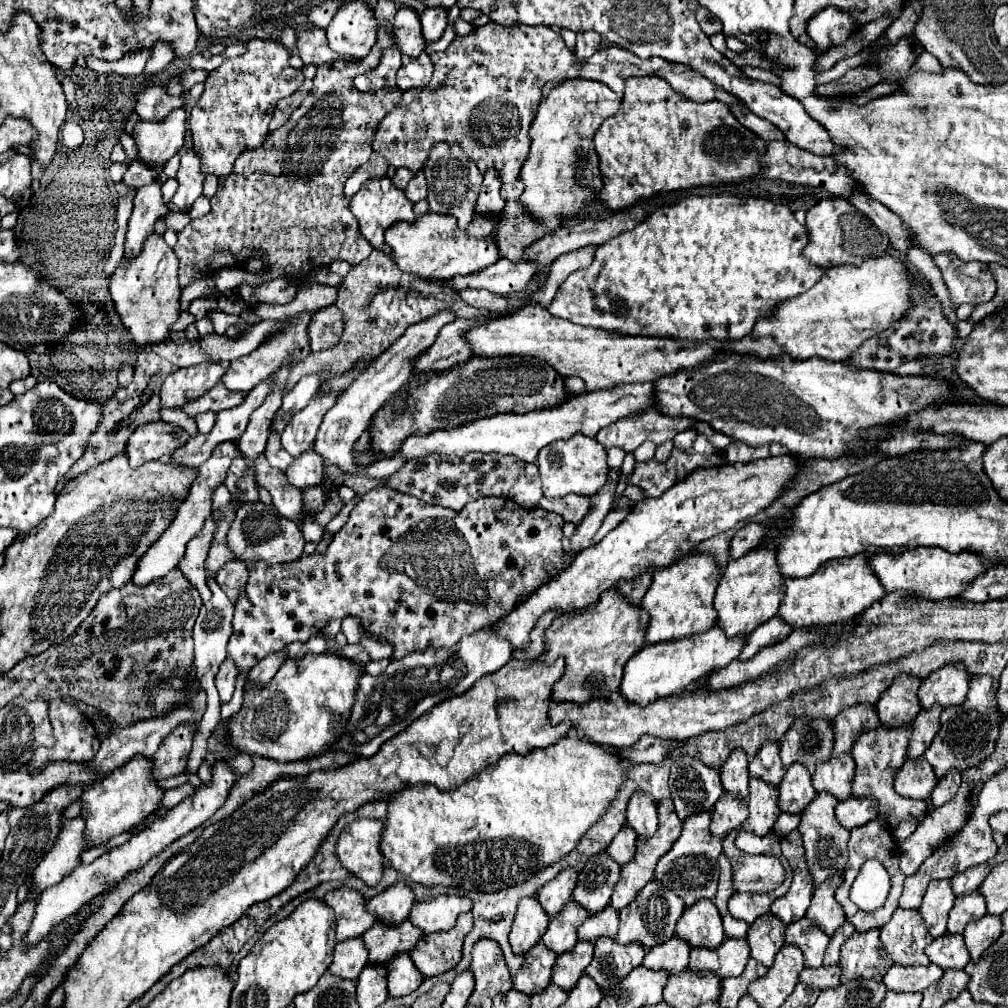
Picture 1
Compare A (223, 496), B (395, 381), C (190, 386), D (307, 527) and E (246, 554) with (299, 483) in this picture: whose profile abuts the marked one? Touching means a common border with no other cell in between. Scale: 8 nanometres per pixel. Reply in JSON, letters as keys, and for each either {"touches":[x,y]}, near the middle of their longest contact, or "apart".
{"A":"apart","B":{"touches":[318,454]},"C":"apart","D":"apart","E":"apart"}

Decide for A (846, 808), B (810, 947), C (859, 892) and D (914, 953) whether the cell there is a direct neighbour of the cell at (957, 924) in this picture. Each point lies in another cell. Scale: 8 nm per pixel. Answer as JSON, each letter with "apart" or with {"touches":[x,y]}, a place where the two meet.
{"A":"apart","B":"apart","C":"apart","D":"apart"}

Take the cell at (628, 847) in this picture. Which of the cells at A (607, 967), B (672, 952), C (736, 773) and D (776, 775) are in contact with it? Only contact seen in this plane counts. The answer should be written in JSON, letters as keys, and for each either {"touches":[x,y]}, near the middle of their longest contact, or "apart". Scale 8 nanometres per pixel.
{"A":"apart","B":"apart","C":"apart","D":"apart"}

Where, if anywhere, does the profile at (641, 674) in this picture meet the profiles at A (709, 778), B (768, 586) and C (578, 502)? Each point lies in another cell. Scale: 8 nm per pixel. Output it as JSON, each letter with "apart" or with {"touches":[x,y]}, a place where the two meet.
{"A":"apart","B":{"touches":[726,634]},"C":"apart"}

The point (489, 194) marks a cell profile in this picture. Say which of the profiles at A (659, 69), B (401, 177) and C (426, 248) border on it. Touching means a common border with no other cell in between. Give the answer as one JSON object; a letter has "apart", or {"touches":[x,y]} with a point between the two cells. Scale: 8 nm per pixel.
{"A":{"touches":[497,174]},"B":"apart","C":{"touches":[485,214]}}

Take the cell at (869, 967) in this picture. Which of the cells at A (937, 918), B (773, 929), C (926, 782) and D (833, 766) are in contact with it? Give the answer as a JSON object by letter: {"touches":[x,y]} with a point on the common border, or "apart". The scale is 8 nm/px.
{"A":"apart","B":"apart","C":"apart","D":"apart"}

